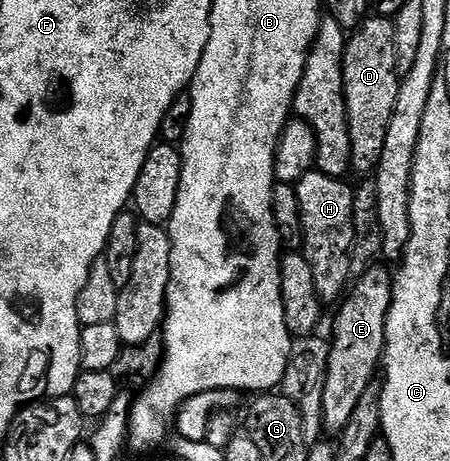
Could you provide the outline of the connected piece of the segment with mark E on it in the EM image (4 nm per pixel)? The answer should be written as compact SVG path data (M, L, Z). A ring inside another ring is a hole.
M375 264L364 275L356 277L338 307L335 335L329 338L331 351L323 401L323 424L328 431L342 432L345 424L349 424L349 416L353 416L361 396L365 396L365 388L376 381L375 369L380 369L383 361L387 345L387 317L395 284L392 271L381 265Z

